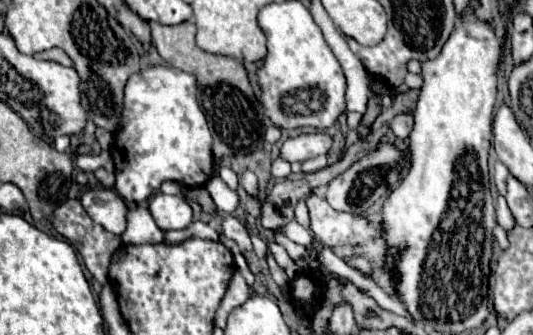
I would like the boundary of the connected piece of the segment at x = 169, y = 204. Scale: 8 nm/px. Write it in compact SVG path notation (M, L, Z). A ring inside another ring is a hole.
M158 191L150 197L148 203L150 203L150 213L156 225L164 231L184 229L192 223L192 207L182 195L174 197L174 195L164 195Z

